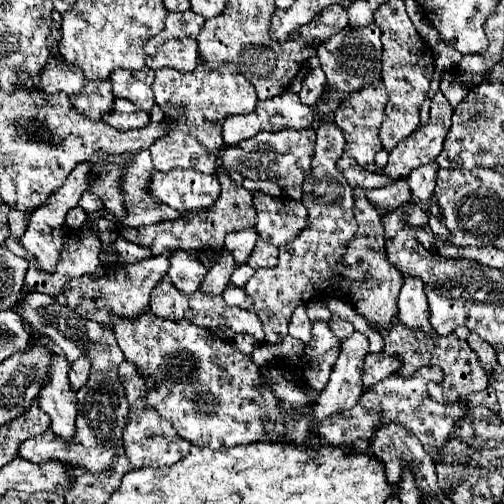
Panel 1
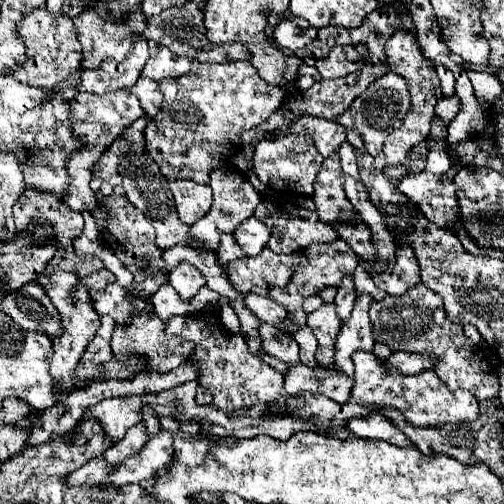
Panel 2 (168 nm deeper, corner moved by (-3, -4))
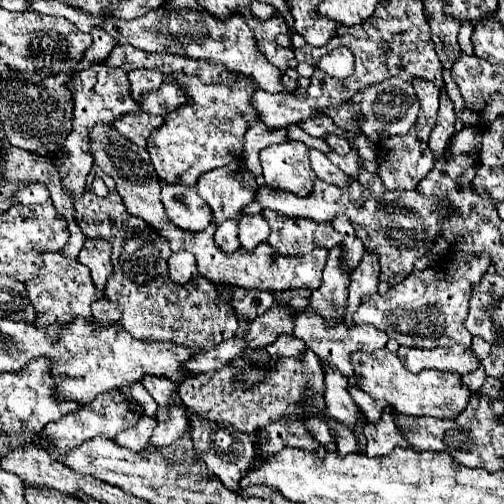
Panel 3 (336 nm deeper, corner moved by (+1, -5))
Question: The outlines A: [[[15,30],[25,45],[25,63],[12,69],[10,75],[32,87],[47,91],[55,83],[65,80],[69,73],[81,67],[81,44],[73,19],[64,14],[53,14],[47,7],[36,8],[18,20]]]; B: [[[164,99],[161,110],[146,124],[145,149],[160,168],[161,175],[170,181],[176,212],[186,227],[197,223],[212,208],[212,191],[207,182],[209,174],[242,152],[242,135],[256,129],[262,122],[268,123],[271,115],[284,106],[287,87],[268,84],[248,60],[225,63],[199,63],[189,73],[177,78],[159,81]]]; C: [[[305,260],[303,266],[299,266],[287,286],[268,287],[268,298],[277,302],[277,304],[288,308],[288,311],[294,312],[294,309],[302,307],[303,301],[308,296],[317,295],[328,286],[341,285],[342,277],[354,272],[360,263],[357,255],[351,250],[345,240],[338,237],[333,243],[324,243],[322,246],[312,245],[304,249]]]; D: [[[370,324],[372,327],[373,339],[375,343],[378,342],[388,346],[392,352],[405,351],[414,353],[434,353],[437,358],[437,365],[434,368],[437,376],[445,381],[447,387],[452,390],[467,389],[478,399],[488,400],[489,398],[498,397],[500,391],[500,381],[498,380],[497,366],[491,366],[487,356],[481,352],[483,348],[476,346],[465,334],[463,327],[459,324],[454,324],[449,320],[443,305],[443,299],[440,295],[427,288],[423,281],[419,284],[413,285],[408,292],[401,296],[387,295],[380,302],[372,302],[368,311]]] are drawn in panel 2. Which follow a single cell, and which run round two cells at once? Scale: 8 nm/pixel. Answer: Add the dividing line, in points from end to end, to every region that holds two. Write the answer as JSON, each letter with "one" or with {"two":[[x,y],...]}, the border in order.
{"A":"one","B":{"two":[[170,181],[177,178],[186,178],[206,185]]},"C":"one","D":"one"}

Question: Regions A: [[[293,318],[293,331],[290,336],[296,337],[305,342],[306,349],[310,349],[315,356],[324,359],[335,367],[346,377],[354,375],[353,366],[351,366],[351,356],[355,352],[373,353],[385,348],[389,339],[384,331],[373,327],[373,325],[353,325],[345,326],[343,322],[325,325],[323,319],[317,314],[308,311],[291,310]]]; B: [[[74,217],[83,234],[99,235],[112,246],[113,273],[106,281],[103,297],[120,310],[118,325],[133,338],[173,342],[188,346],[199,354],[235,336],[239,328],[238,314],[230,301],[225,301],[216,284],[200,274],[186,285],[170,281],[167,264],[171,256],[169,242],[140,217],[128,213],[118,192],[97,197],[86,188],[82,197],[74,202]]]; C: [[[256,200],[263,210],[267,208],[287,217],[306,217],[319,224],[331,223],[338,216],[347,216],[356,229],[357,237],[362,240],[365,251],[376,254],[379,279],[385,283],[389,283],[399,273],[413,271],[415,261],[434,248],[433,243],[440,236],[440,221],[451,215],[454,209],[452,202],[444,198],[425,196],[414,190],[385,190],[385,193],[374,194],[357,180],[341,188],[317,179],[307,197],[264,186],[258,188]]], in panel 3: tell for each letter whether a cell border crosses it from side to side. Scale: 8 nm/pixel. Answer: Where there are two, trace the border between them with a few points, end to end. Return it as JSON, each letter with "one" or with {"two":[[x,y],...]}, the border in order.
{"A":"one","B":"one","C":"one"}

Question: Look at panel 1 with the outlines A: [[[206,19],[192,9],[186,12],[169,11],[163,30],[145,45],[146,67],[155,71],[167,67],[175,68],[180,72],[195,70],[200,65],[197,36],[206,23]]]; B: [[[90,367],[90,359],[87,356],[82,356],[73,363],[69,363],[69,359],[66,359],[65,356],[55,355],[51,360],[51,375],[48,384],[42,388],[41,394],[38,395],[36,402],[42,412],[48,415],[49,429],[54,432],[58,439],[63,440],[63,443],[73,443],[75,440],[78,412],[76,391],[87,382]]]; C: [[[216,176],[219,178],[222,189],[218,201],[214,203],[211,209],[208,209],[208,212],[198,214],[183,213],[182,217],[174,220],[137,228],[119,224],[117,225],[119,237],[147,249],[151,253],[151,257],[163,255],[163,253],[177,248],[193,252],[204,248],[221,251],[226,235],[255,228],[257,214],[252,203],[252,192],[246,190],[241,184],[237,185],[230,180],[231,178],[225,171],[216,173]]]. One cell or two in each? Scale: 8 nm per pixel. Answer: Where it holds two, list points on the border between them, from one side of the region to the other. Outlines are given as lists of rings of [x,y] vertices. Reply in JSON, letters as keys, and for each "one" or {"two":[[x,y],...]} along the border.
{"A":"one","B":{"two":[[71,363],[67,372],[67,380],[69,387],[75,393]]},"C":"one"}

